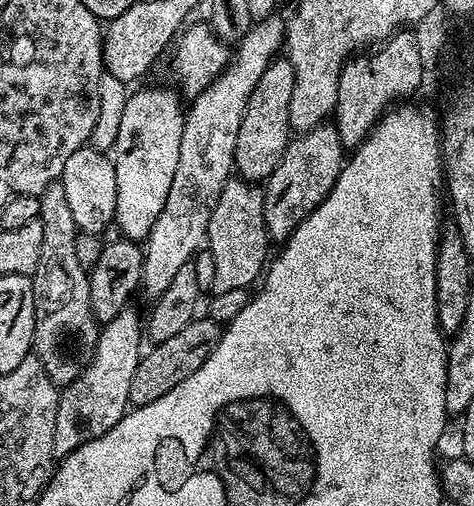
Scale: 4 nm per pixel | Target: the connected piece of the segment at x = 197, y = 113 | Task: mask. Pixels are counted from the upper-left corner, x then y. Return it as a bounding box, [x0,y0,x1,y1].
[141,18,285,301]

